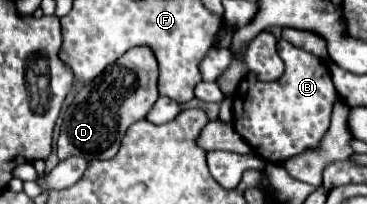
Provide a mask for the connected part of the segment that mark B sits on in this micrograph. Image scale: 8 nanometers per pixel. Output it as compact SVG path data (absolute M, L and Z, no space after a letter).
M285 39L277 41L277 53L285 63L281 79L267 83L249 74L238 85L241 94L233 99L235 131L267 163L285 163L309 149L317 149L329 129L333 105L339 101L325 61Z

